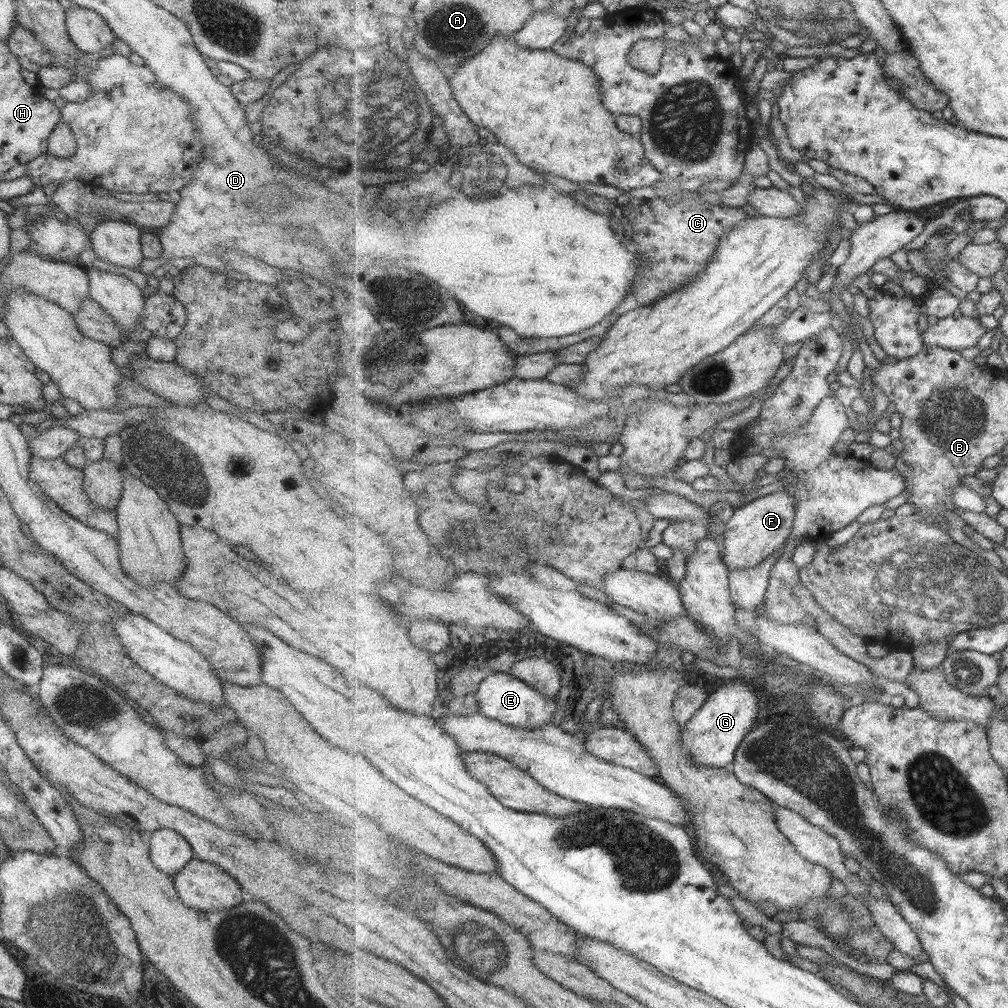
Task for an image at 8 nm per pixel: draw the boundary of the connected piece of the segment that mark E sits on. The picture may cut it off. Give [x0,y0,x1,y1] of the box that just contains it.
[477,671,559,728]

